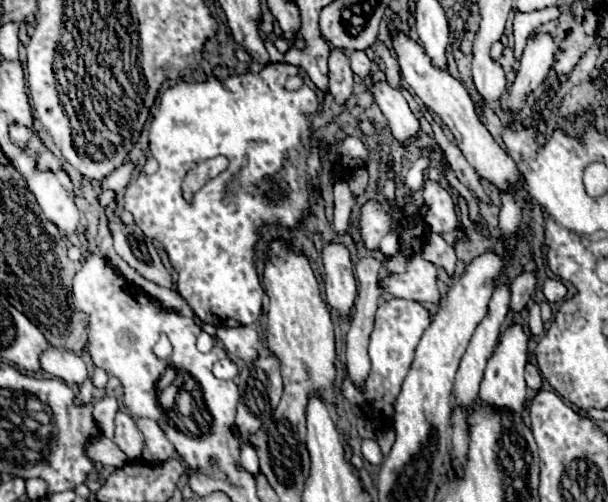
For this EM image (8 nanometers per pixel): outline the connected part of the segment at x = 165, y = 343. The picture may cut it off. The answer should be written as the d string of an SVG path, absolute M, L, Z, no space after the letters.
M161 337L153 348L155 355L159 358L170 357L172 354L172 345L167 337Z

